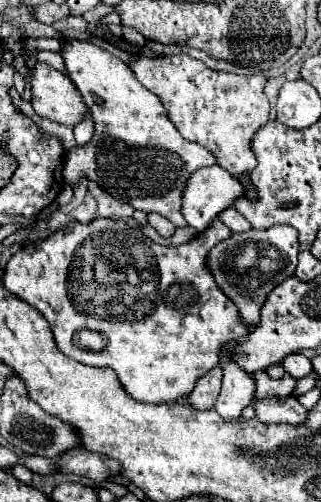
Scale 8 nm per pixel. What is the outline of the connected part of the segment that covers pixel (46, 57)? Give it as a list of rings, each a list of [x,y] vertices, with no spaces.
[[[46,50],[46,52],[38,52],[36,62],[46,63],[48,66],[52,66],[52,68],[56,68],[56,70],[60,70],[60,72],[66,74],[66,68],[64,68],[64,62],[62,62],[62,56],[60,56],[58,52],[50,52],[50,50]]]

